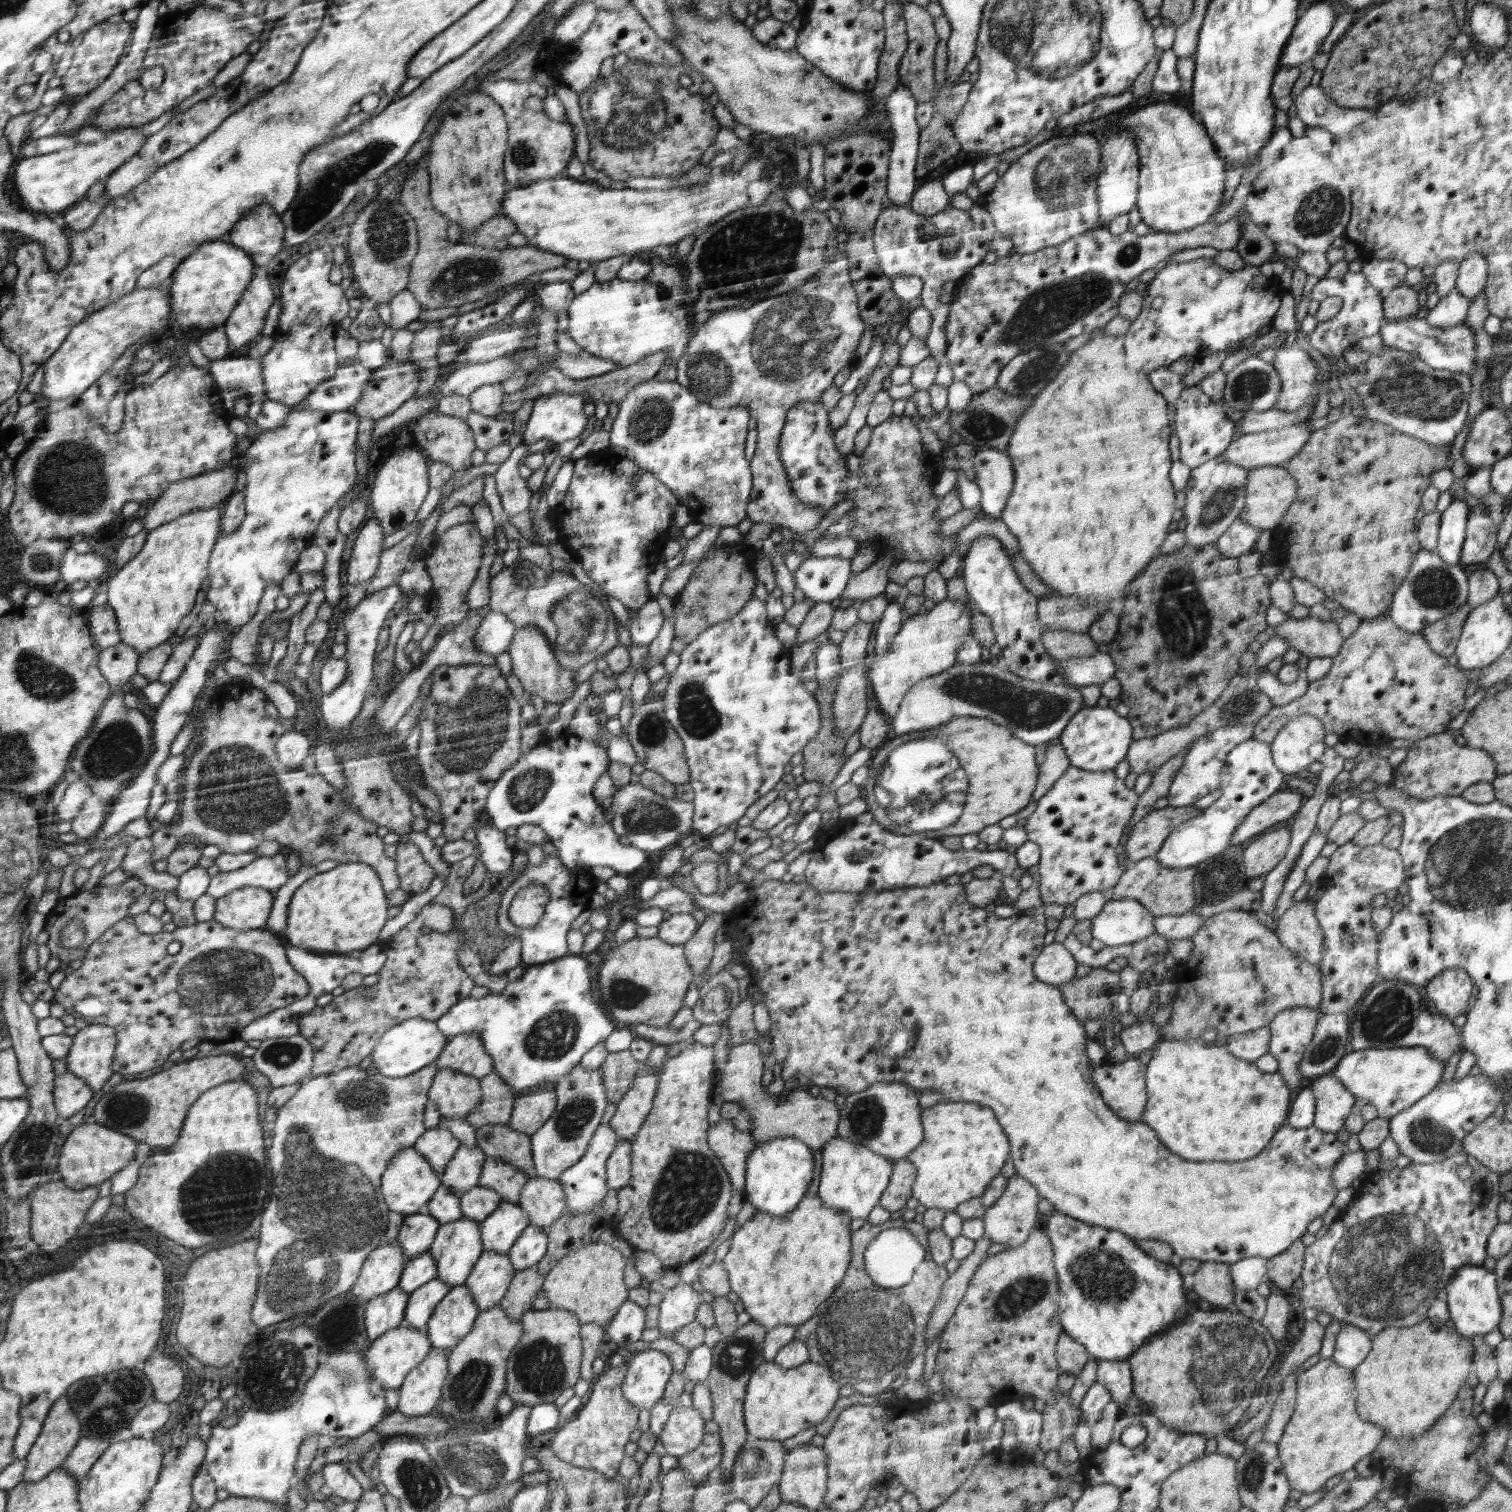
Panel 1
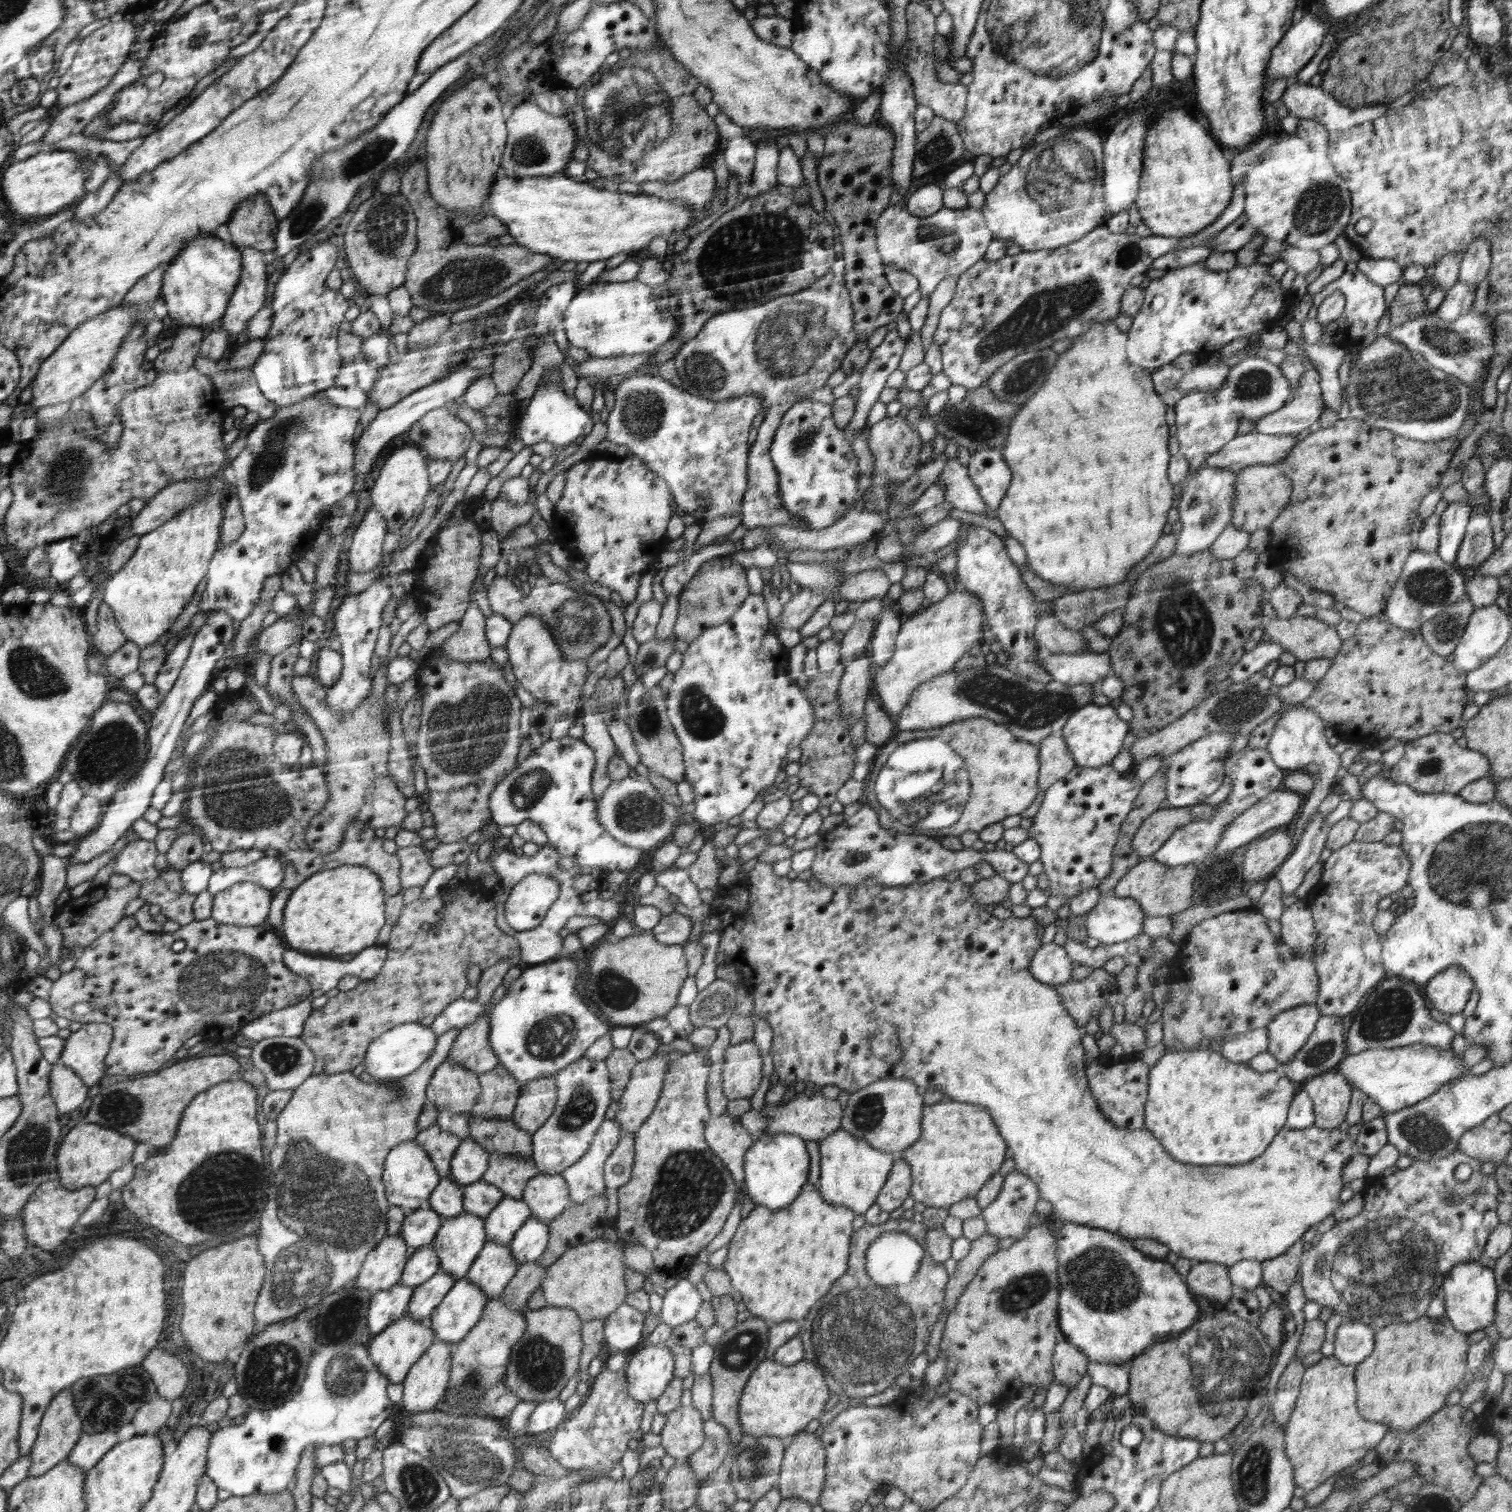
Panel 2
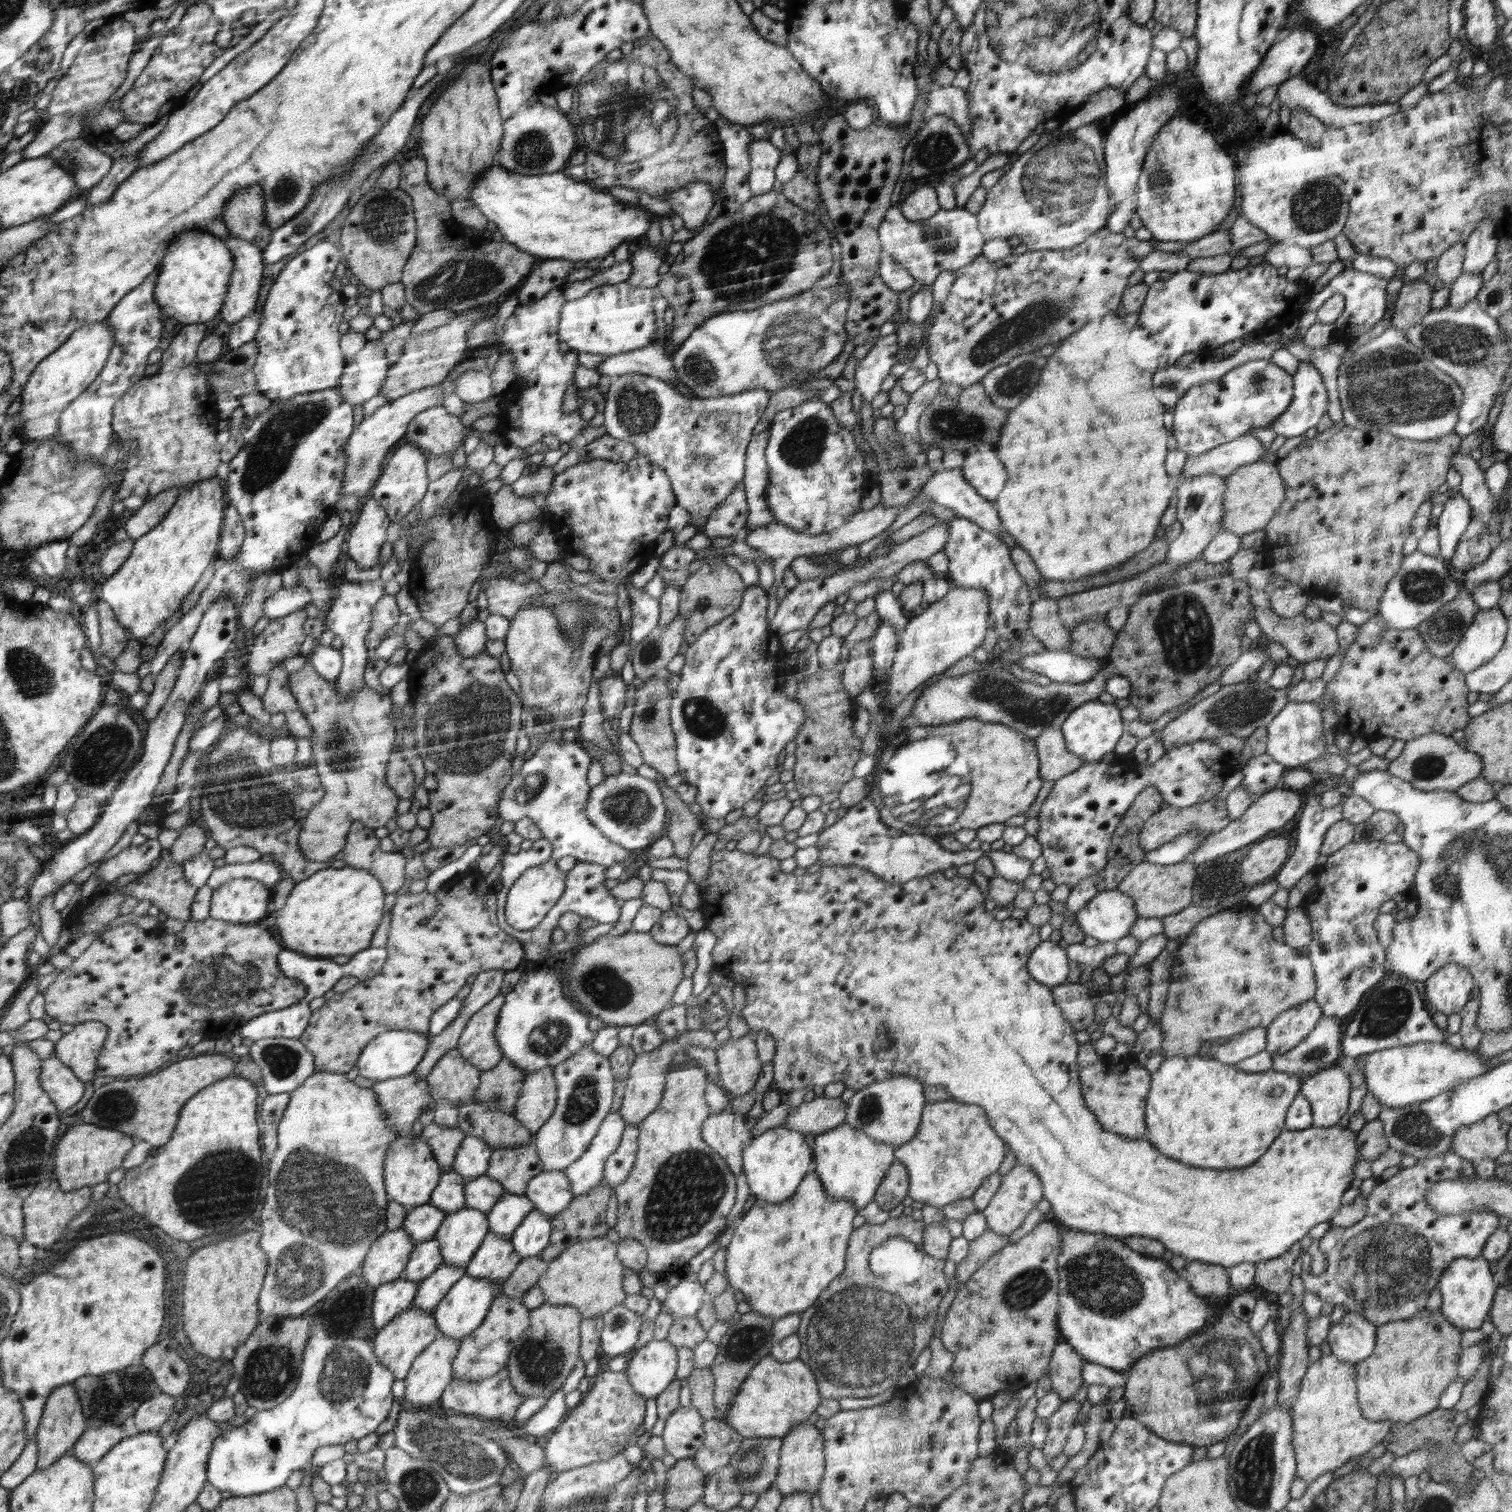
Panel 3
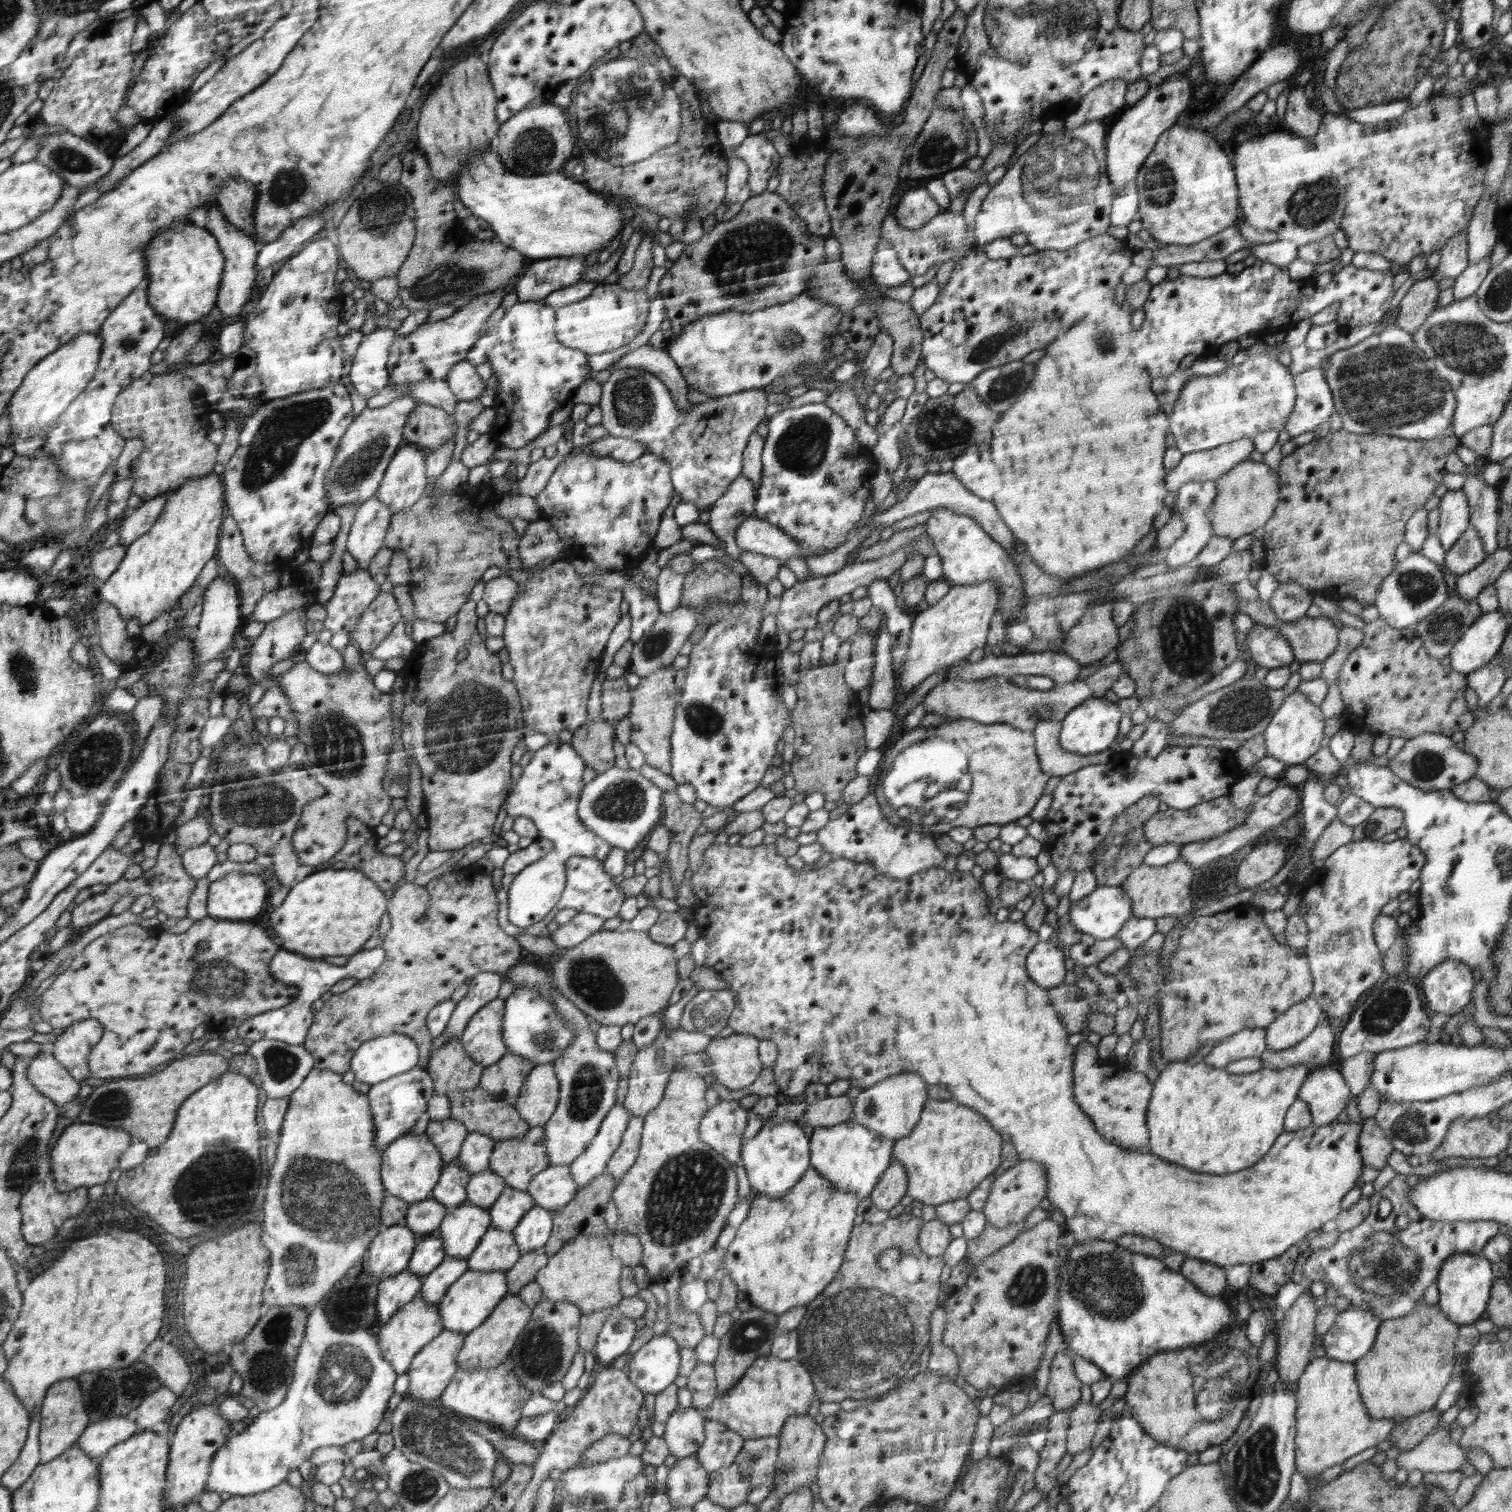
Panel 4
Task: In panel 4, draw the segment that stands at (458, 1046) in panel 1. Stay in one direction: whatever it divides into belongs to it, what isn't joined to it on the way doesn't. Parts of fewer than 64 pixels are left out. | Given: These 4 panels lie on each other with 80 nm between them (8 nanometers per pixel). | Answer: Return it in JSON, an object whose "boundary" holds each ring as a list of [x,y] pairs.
{"boundary":[[[496,998],[472,1016],[459,1038],[467,1055],[483,1068],[495,1065],[507,1055],[507,1044],[503,1040],[505,1016],[504,1000]]]}

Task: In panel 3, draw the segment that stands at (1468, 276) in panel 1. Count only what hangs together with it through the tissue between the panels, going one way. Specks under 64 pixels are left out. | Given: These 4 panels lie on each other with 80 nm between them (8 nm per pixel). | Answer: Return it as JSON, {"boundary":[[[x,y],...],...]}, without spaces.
{"boundary":[[[1484,219],[1476,225],[1465,243],[1465,257],[1463,273],[1477,273],[1486,268],[1486,265],[1497,254],[1497,235],[1495,224]]]}

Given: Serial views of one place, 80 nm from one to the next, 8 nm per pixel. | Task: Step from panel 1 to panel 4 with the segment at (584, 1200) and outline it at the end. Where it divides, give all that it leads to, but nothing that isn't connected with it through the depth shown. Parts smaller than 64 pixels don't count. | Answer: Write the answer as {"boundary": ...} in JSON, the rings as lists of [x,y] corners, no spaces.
{"boundary":[[[622,1103],[610,1109],[598,1130],[598,1136],[587,1145],[586,1150],[569,1164],[572,1178],[582,1189],[606,1172],[608,1161],[622,1145],[631,1118]]]}

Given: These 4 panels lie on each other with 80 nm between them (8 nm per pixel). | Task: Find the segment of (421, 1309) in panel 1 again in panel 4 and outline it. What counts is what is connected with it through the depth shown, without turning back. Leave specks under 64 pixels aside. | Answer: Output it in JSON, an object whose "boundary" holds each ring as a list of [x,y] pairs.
{"boundary":[[[446,1257],[433,1273],[422,1278],[423,1286],[418,1296],[430,1304],[440,1302],[452,1284],[459,1281],[467,1271],[467,1259]]]}

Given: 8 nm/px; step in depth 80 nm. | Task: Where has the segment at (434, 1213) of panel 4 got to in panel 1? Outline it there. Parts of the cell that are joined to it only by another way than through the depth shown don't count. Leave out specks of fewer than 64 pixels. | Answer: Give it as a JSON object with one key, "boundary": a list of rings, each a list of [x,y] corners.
{"boundary":[[[427,1211],[411,1214],[403,1218],[396,1242],[411,1260],[419,1254],[428,1252],[439,1229],[440,1222]]]}

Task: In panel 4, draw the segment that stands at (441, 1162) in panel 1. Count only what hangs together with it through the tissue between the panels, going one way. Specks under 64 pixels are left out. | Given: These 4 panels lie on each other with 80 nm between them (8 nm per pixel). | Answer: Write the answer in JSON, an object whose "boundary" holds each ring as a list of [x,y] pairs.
{"boundary":[[[451,1116],[439,1121],[430,1121],[425,1134],[428,1139],[439,1148],[444,1162],[454,1161],[458,1158],[462,1142],[468,1136],[467,1128],[463,1122]]]}

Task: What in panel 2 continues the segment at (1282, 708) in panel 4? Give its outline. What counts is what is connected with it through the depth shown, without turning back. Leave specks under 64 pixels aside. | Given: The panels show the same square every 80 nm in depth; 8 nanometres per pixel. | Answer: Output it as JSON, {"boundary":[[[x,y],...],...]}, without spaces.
{"boundary":[[[1292,707],[1279,718],[1267,744],[1272,760],[1283,770],[1297,772],[1311,762],[1315,762],[1319,766],[1320,780],[1314,783],[1308,801],[1302,806],[1302,814],[1296,823],[1296,832],[1292,836],[1293,848],[1297,845],[1299,836],[1307,825],[1311,814],[1318,811],[1320,803],[1330,793],[1330,787],[1337,784],[1335,776],[1341,765],[1340,754],[1328,745],[1326,735],[1324,735],[1325,727],[1325,722],[1312,709]]]}

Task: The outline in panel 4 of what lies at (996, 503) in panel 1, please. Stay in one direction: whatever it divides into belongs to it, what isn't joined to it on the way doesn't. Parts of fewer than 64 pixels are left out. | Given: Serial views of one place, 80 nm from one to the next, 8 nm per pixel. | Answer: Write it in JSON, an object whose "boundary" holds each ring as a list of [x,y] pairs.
{"boundary":[[[982,443],[971,446],[970,449],[953,460],[951,471],[953,475],[972,493],[984,500],[993,500],[994,493],[1002,486],[1002,476],[996,470],[996,466],[992,464],[990,458],[989,443]]]}

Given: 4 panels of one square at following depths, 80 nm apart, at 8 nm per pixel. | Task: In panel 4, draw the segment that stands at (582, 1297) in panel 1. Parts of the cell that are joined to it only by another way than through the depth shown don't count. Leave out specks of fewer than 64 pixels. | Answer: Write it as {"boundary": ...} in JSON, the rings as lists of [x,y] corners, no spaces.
{"boundary":[[[584,1234],[549,1257],[546,1266],[538,1270],[535,1282],[540,1285],[544,1300],[575,1303],[584,1314],[592,1314],[622,1301],[620,1270],[622,1261],[613,1254],[610,1236]]]}

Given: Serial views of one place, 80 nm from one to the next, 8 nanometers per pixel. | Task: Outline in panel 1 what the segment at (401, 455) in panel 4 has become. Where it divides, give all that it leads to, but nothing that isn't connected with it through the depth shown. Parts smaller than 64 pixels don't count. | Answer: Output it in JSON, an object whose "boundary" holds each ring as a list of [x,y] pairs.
{"boundary":[[[418,447],[403,448],[390,456],[378,470],[370,500],[374,516],[383,528],[385,536],[403,530],[412,523],[416,510],[424,502],[424,496],[428,494],[428,464],[418,452]]]}

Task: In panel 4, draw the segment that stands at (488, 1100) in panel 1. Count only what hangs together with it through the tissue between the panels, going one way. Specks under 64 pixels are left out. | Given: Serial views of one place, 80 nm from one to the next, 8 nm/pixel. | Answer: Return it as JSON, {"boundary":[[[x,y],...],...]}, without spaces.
{"boundary":[[[507,1054],[495,1065],[484,1068],[478,1086],[494,1099],[502,1099],[514,1105],[520,1088],[530,1072],[535,1068],[532,1062]]]}

